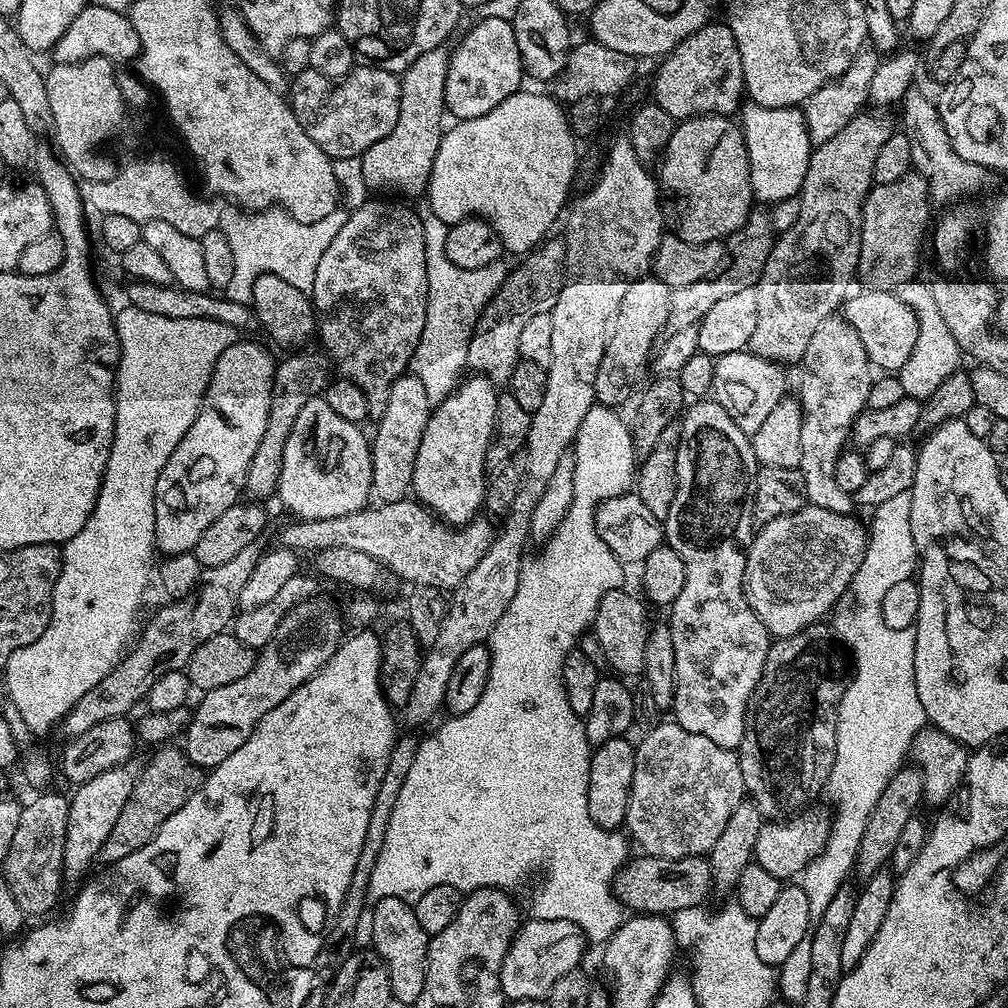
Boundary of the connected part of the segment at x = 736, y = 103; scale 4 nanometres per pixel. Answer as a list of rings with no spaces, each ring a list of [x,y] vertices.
[[[713,22],[703,26],[663,57],[659,64],[660,69],[652,80],[651,99],[666,110],[673,121],[688,120],[691,116],[731,117],[741,111],[746,96],[742,58],[727,23]]]

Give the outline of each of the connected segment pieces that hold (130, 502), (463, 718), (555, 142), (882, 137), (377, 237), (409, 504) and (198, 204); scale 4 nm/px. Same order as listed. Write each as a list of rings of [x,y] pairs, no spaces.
[[[124,306],[121,312],[115,313],[114,319],[120,343],[120,361],[116,367],[114,442],[110,446],[110,458],[106,462],[102,486],[98,490],[94,510],[90,518],[86,518],[86,526],[82,526],[74,538],[62,545],[54,597],[68,597],[64,604],[53,603],[46,630],[42,630],[42,638],[14,650],[2,670],[2,676],[8,683],[8,696],[12,699],[12,704],[5,706],[2,718],[6,726],[10,726],[10,734],[14,734],[14,742],[20,751],[20,761],[15,769],[17,772],[12,776],[13,793],[43,794],[49,791],[51,784],[48,783],[52,780],[54,764],[48,761],[46,753],[31,748],[32,732],[48,732],[55,724],[57,727],[78,702],[78,698],[82,698],[86,690],[94,690],[94,686],[98,686],[98,682],[102,682],[102,678],[106,678],[110,670],[116,668],[137,635],[139,610],[132,608],[127,612],[120,608],[116,612],[116,600],[123,596],[142,595],[148,588],[148,575],[151,572],[153,575],[152,552],[157,551],[154,494],[158,486],[158,474],[162,474],[162,466],[170,462],[170,454],[174,454],[178,442],[186,438],[186,430],[194,426],[194,418],[198,418],[208,383],[214,374],[214,366],[218,358],[222,358],[222,350],[235,344],[238,339],[237,329],[206,317],[168,318]]]
[[[593,404],[592,409],[582,418],[582,426],[578,426],[578,434],[574,445],[574,498],[570,502],[570,510],[566,510],[566,518],[554,530],[552,537],[542,545],[536,557],[525,558],[520,564],[520,577],[518,578],[518,590],[514,598],[510,598],[510,606],[506,606],[506,614],[498,618],[498,626],[494,626],[490,639],[487,641],[488,649],[492,655],[490,662],[490,678],[486,682],[486,690],[482,698],[478,698],[478,704],[466,714],[448,718],[436,733],[419,741],[417,757],[414,758],[414,766],[402,785],[398,794],[398,802],[394,802],[394,814],[386,817],[388,825],[384,828],[384,837],[380,840],[380,849],[376,852],[376,861],[372,864],[372,873],[368,876],[368,892],[373,901],[382,898],[402,898],[407,904],[415,905],[426,890],[434,890],[434,886],[454,886],[461,894],[473,892],[475,888],[503,888],[513,890],[523,882],[527,876],[532,876],[541,868],[544,871],[544,881],[536,892],[536,901],[532,904],[531,915],[538,920],[565,920],[574,922],[584,931],[589,941],[600,940],[607,942],[620,925],[626,919],[626,909],[621,904],[614,891],[616,875],[620,869],[628,863],[629,841],[625,833],[620,830],[609,830],[598,826],[594,818],[590,818],[588,809],[588,779],[590,778],[590,762],[594,751],[593,745],[588,742],[588,735],[584,729],[584,721],[574,710],[570,710],[570,702],[566,702],[566,686],[562,682],[562,662],[566,662],[566,654],[577,647],[581,636],[585,635],[595,625],[596,611],[602,602],[602,598],[610,590],[621,587],[625,582],[625,565],[602,542],[602,538],[596,529],[596,507],[601,500],[623,496],[633,487],[638,471],[638,457],[632,445],[632,429],[620,417],[621,413],[614,408],[606,408],[602,404]]]
[[[521,90],[506,98],[506,102],[498,102],[490,114],[453,125],[452,129],[449,127],[443,133],[437,157],[434,158],[426,191],[427,207],[449,226],[473,218],[486,221],[498,234],[505,253],[513,252],[516,258],[523,257],[551,233],[548,231],[555,226],[560,211],[562,216],[569,203],[568,191],[576,176],[578,140],[568,125],[567,111],[551,94],[543,96],[540,92]]]
[[[861,111],[860,115],[846,122],[845,128],[838,130],[830,142],[822,142],[811,149],[806,176],[798,195],[800,209],[796,212],[796,221],[781,236],[779,233],[775,237],[770,258],[766,258],[766,266],[756,283],[758,323],[754,338],[750,338],[748,343],[748,348],[755,356],[774,360],[781,366],[799,365],[814,330],[818,330],[822,321],[843,305],[849,295],[848,287],[852,279],[857,279],[862,246],[862,210],[864,199],[873,186],[874,158],[894,131],[893,117],[891,120],[884,113],[887,111],[868,111]]]
[[[367,202],[361,205],[360,208],[351,209],[348,212],[348,217],[346,218],[346,226],[342,226],[342,230],[338,230],[338,234],[334,237],[334,242],[330,242],[330,246],[326,246],[326,250],[322,253],[322,258],[318,261],[318,271],[314,274],[314,290],[310,293],[310,299],[312,301],[312,307],[316,309],[316,326],[318,329],[318,340],[321,340],[324,345],[322,345],[323,351],[326,353],[329,361],[334,365],[341,377],[350,382],[354,382],[354,386],[358,386],[358,390],[362,390],[364,395],[364,400],[368,404],[368,414],[369,417],[378,418],[386,410],[386,398],[390,398],[390,386],[394,386],[394,382],[402,375],[405,375],[409,371],[412,355],[414,350],[418,346],[418,338],[422,338],[422,330],[426,326],[426,306],[428,305],[428,283],[426,282],[426,234],[422,230],[422,222],[420,221],[420,212],[417,209],[407,208],[407,203],[398,202],[402,204],[373,204],[373,202]]]
[[[415,498],[372,507],[365,506],[354,514],[342,514],[342,518],[291,522],[280,532],[279,547],[291,548],[298,554],[315,554],[321,548],[358,550],[381,560],[395,577],[409,580],[409,585],[425,584],[441,590],[455,590],[462,578],[482,562],[482,554],[490,550],[494,539],[494,526],[492,528],[490,521],[477,518],[466,524],[449,526]]]
[[[136,164],[128,168],[124,176],[116,172],[114,178],[106,182],[88,182],[83,185],[84,203],[96,214],[123,214],[126,218],[134,218],[141,226],[146,222],[170,222],[170,226],[182,230],[182,234],[201,238],[210,230],[220,227],[221,210],[216,210],[204,201],[202,196],[184,192],[184,184],[180,184],[180,176],[168,168],[168,164]]]

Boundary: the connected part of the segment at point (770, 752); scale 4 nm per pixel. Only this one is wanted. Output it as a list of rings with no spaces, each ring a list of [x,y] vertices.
[[[817,622],[803,628],[798,634],[790,634],[773,639],[768,645],[768,653],[766,654],[766,666],[762,670],[762,678],[758,682],[758,686],[754,690],[754,694],[748,703],[746,710],[746,718],[744,719],[744,733],[742,734],[742,742],[738,749],[740,765],[742,766],[742,782],[744,783],[745,793],[750,794],[750,799],[760,812],[760,815],[769,821],[782,820],[790,816],[795,816],[805,806],[811,805],[812,800],[819,792],[825,791],[828,783],[828,775],[832,769],[832,763],[836,757],[836,705],[839,704],[844,689],[846,687],[846,675],[844,676],[844,656],[840,653],[842,644],[834,635],[831,627],[827,628],[827,623]]]

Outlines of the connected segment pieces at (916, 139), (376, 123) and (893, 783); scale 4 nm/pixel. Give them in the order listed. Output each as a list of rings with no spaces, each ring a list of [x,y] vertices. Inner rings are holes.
[[[916,86],[910,87],[904,95],[904,99],[900,101],[898,124],[910,142],[913,169],[920,172],[922,178],[926,178],[931,203],[952,206],[955,205],[952,204],[955,200],[964,200],[967,196],[982,191],[991,182],[993,173],[974,162],[966,162],[966,158],[958,155],[942,126],[937,101],[933,97],[931,100],[926,93],[919,92],[916,88]]]
[[[357,66],[353,68],[349,76],[337,82],[327,80],[318,70],[308,68],[300,72],[290,84],[290,103],[293,114],[298,118],[298,122],[314,138],[314,142],[333,161],[350,158],[351,156],[361,157],[370,146],[385,138],[394,130],[395,123],[398,122],[400,81],[401,77],[394,72],[387,72],[379,66]]]
[[[905,766],[894,774],[894,778],[890,778],[890,783],[887,784],[886,790],[882,790],[882,795],[878,798],[874,810],[870,810],[870,822],[866,822],[866,830],[862,830],[862,842],[858,846],[854,865],[855,875],[860,875],[861,881],[878,874],[891,861],[898,837],[902,834],[906,822],[910,822],[910,818],[919,809],[916,807],[921,807],[923,799],[924,775],[919,768]]]

